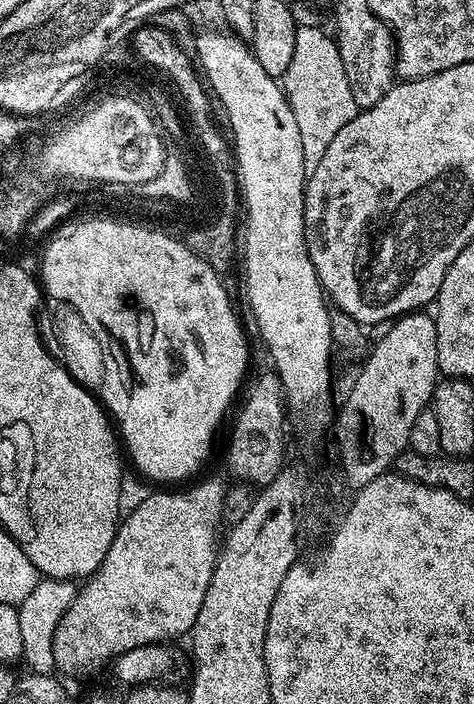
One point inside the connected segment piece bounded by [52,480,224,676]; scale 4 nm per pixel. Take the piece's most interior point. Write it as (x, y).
(150, 586)

